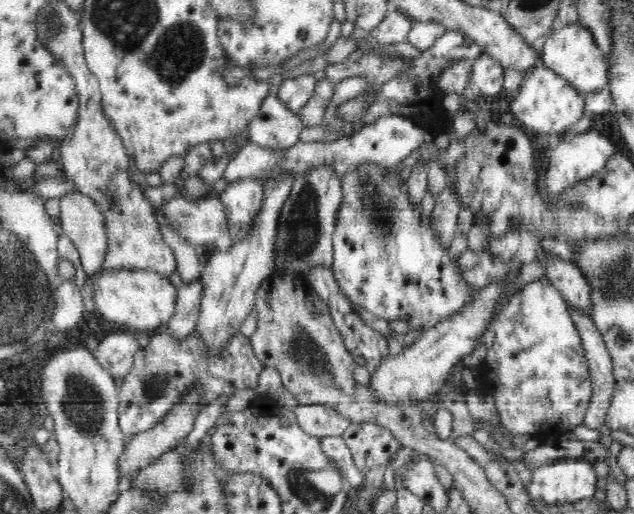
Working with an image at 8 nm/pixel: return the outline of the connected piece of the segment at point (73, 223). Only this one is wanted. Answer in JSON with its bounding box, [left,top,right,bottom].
[57,190,108,275]

